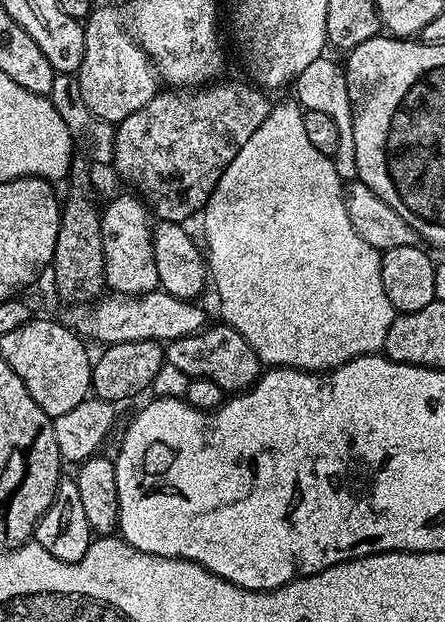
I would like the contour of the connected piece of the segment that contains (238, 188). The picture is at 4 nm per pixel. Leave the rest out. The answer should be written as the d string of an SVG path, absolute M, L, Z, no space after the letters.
M297 101L282 102L279 106L278 103L271 105L270 114L264 120L264 124L260 124L256 132L252 132L248 144L244 144L244 148L236 152L236 160L232 160L224 176L220 176L201 218L202 226L206 229L204 253L208 263L208 274L212 279L212 290L214 286L215 292L218 293L218 306L222 309L221 321L238 330L240 336L255 350L262 364L270 368L287 366L293 370L325 372L348 364L360 356L376 354L382 350L384 340L388 336L388 328L392 328L392 320L396 317L392 300L388 300L384 292L384 280L380 280L382 255L376 248L372 248L372 244L364 244L356 228L352 228L352 220L348 218L343 180L336 172L333 157L319 152L309 142L304 129L304 111Z

